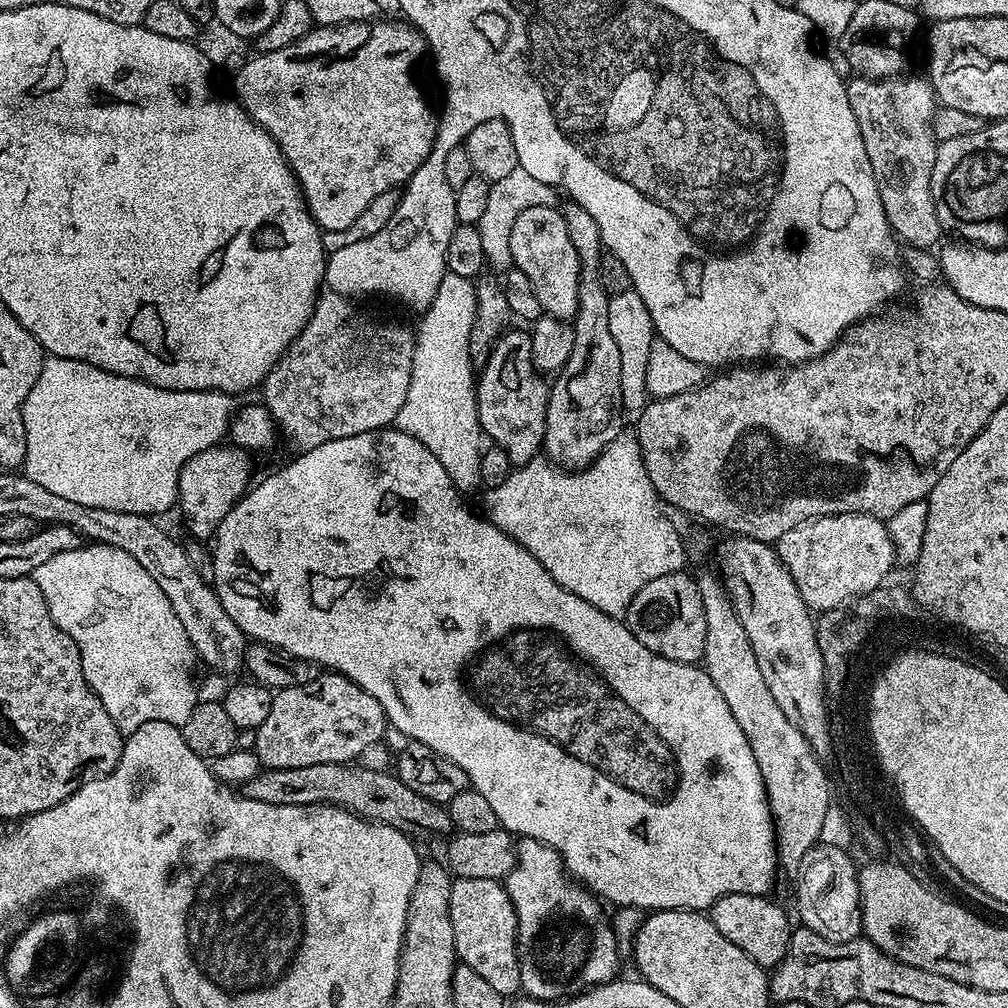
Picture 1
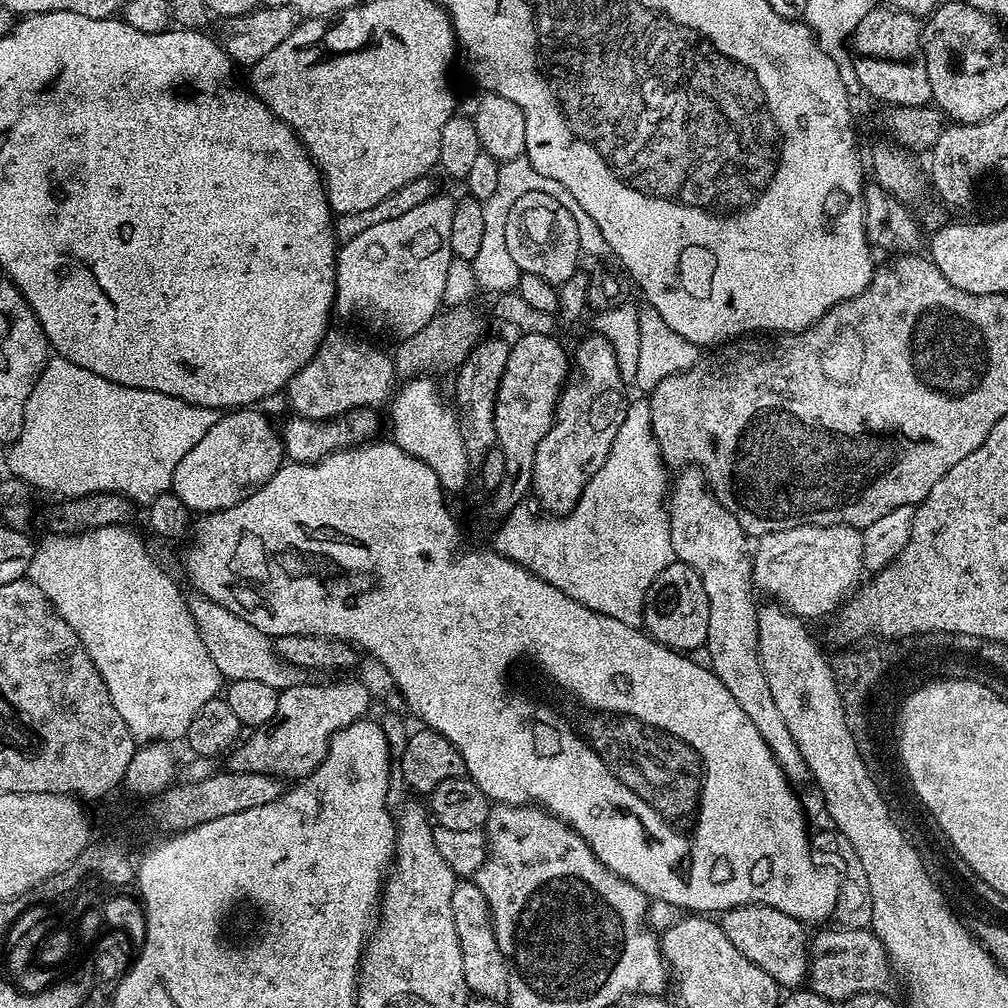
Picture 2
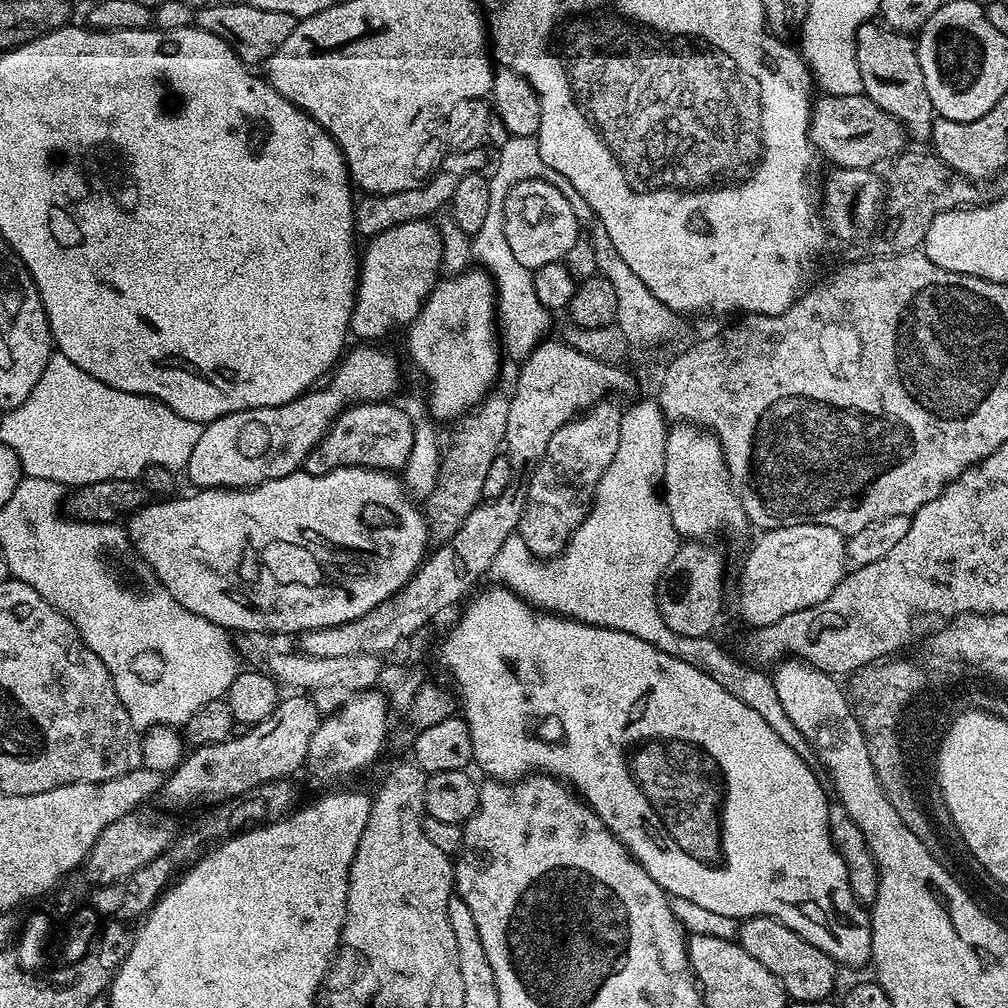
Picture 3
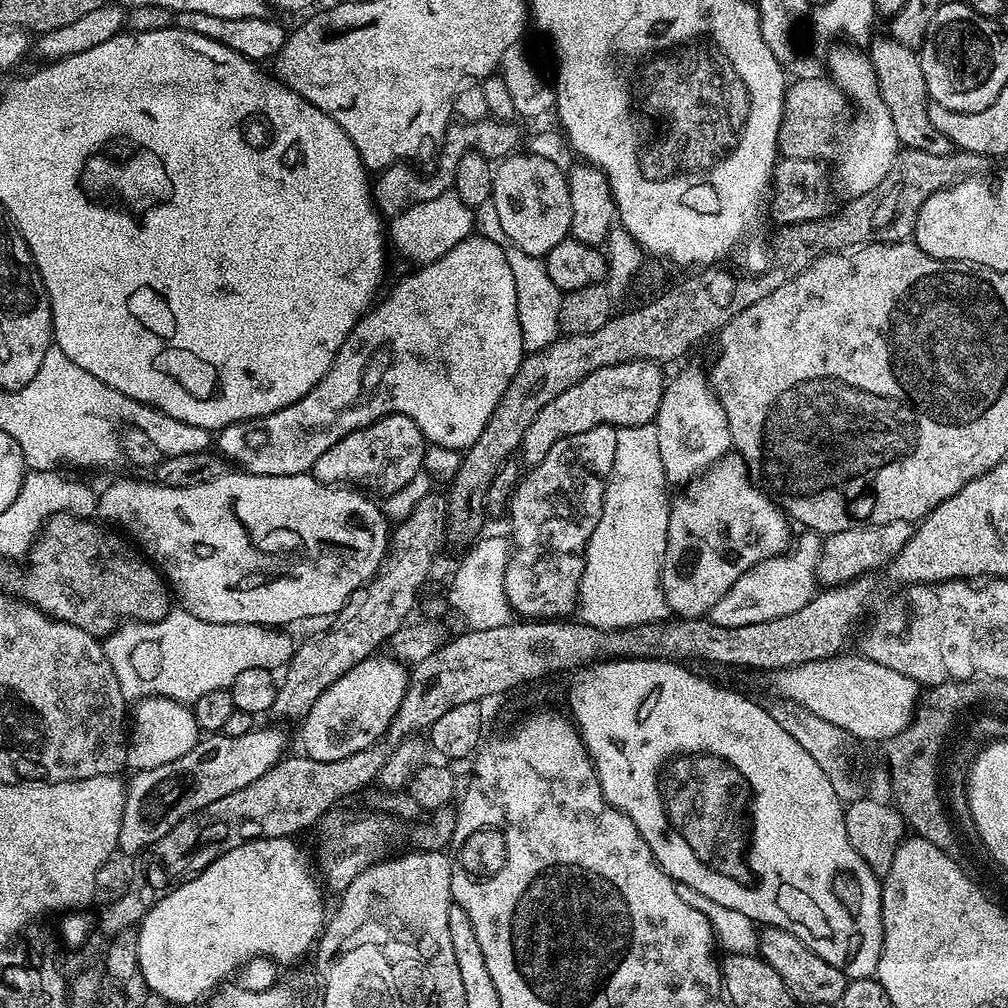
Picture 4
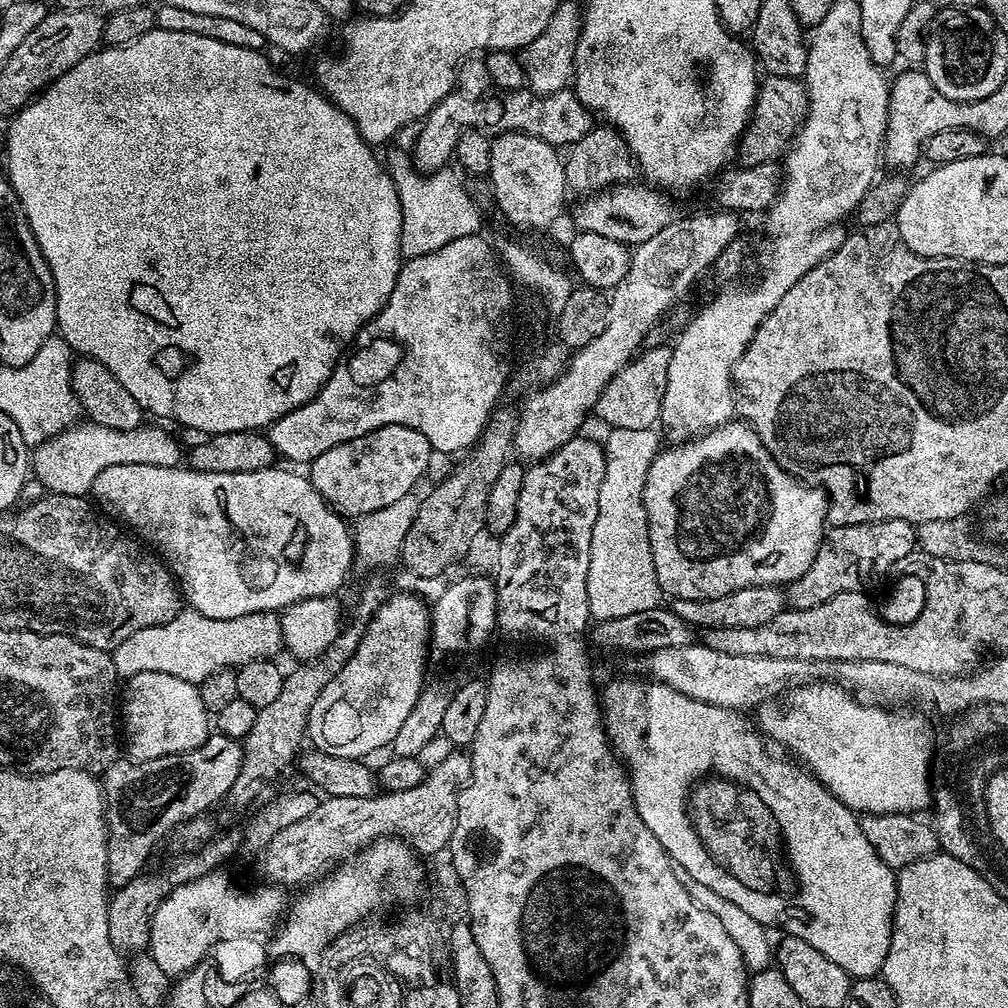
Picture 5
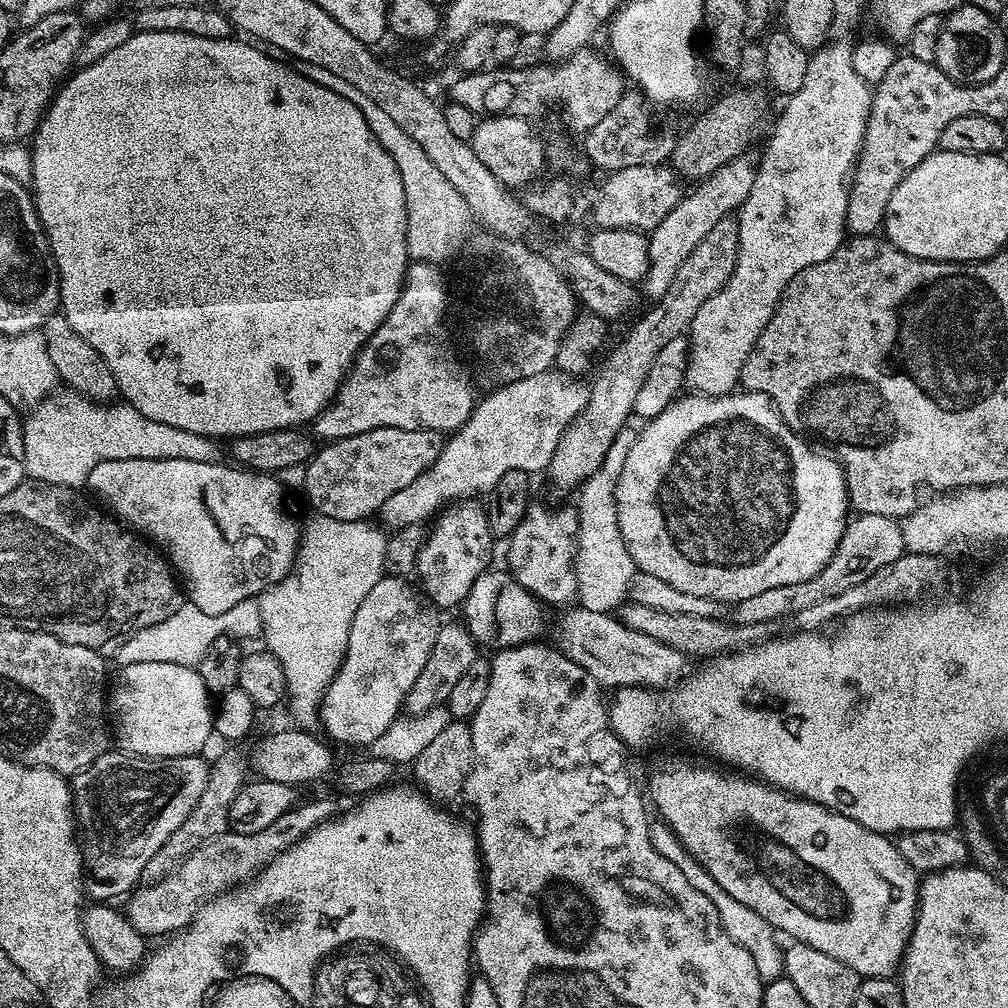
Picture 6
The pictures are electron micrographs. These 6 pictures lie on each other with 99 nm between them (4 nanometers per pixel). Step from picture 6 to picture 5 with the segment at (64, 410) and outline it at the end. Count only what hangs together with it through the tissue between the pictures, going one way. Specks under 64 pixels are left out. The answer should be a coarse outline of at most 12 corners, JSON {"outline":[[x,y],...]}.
{"outline":[[77,422],[35,445],[41,489],[87,497],[106,466],[181,463],[164,428]]}

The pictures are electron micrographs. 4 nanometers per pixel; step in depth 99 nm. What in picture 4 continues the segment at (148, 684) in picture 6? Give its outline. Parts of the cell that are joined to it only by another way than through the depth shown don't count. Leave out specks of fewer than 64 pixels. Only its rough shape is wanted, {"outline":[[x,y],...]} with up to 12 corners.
{"outline":[[146,696],[130,724],[133,773],[190,754],[202,738],[187,704]]}

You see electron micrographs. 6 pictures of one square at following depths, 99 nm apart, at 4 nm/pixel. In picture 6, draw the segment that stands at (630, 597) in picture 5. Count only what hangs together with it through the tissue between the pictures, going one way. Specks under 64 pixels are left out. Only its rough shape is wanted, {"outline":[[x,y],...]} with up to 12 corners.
{"outline":[[626,426],[578,489],[579,607],[611,613],[637,574],[616,487],[638,432]]}

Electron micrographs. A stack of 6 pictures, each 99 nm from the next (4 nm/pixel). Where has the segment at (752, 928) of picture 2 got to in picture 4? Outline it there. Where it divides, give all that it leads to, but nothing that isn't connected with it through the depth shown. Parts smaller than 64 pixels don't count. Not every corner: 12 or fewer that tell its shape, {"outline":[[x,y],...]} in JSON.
{"outline":[[781,928],[758,955],[801,1005],[839,1005],[848,985],[826,958]]}

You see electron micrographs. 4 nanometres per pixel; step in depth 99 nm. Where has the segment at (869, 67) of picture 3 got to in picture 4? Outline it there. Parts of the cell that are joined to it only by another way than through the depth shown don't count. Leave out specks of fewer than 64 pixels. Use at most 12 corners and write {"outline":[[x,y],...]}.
{"outline":[[885,38],[870,59],[908,150],[949,156],[952,143],[908,96],[913,49]]}

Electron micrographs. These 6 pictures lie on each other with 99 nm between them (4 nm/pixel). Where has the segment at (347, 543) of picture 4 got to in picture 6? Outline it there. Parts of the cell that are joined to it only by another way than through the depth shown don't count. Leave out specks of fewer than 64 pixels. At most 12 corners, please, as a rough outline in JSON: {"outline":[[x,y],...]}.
{"outline":[[98,462],[87,487],[222,614],[292,571],[275,475]]}

